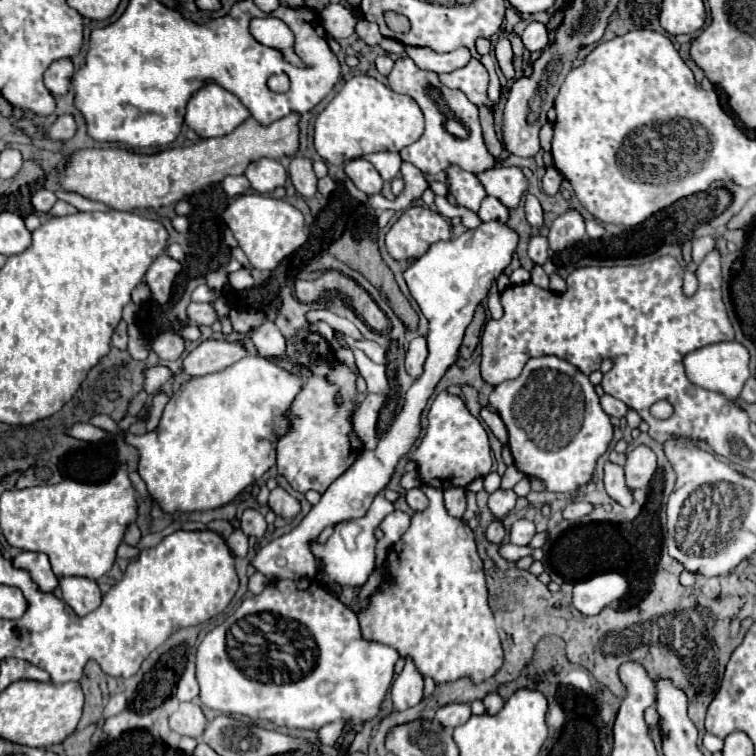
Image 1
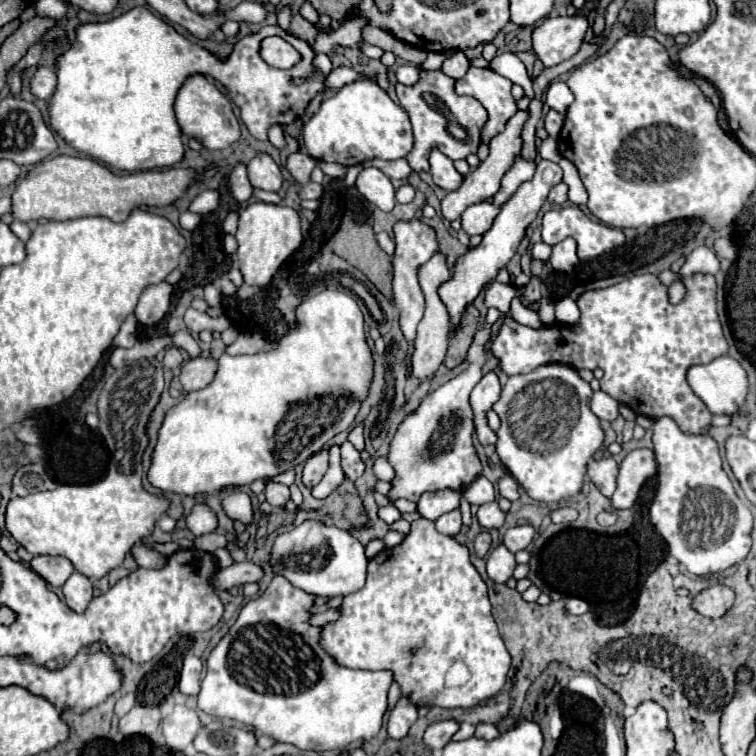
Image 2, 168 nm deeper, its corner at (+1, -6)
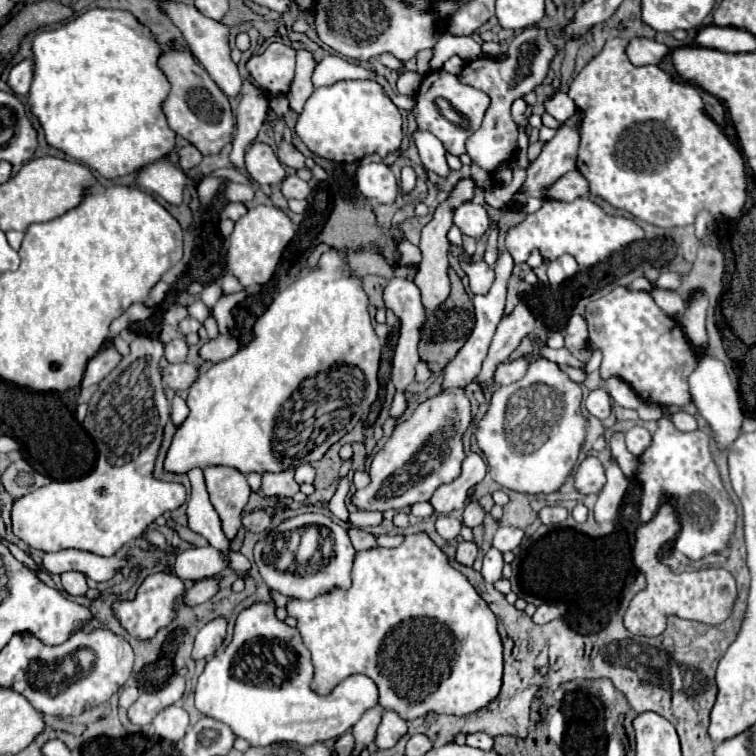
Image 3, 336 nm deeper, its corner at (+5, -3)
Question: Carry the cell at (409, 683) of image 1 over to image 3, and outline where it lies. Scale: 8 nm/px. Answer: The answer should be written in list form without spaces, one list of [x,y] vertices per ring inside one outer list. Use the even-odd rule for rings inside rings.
[[[384,711],[374,743],[378,749],[390,749],[398,743],[400,737],[406,735],[406,731],[408,731],[408,723],[404,719],[400,719],[394,711]]]

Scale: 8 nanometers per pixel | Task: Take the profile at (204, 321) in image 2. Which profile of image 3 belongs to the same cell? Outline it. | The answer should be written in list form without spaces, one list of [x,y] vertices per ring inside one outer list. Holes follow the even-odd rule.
[[[186,317],[186,319],[182,319],[182,321],[178,323],[178,331],[180,331],[182,335],[196,333],[200,327],[202,327],[202,325],[200,325],[200,323],[198,323],[194,317]]]

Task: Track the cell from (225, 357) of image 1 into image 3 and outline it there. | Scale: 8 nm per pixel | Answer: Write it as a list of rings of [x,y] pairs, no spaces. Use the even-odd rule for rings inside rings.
[[[176,363],[176,365],[166,365],[164,369],[160,369],[162,373],[162,381],[166,387],[174,389],[174,391],[182,391],[188,389],[194,379],[198,377],[198,369],[190,363]]]

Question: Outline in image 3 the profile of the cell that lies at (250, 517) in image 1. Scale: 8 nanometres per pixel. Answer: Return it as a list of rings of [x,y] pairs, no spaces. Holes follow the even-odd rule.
[[[224,465],[204,467],[202,471],[210,493],[210,503],[222,519],[226,539],[232,543],[240,529],[240,513],[252,493],[250,485],[246,483],[246,475]]]

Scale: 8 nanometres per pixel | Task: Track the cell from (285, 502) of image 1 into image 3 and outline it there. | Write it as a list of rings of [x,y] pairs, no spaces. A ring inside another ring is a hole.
[[[294,469],[262,475],[262,491],[266,497],[292,497],[298,489],[300,485],[294,481]]]

